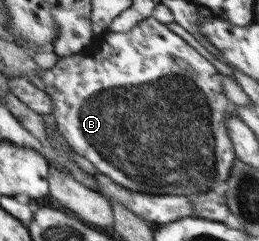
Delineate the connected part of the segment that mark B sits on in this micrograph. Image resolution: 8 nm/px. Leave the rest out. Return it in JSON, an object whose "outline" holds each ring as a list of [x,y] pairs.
{"outline":[[[151,16],[135,25],[131,31],[115,33],[108,31],[102,38],[97,39],[79,53],[60,57],[57,64],[48,71],[41,73],[47,95],[51,98],[52,113],[56,121],[56,129],[70,148],[80,156],[90,161],[97,170],[112,179],[117,185],[127,187],[131,191],[141,191],[149,195],[193,195],[211,189],[215,183],[223,183],[231,174],[235,163],[236,152],[233,142],[228,136],[225,120],[231,116],[238,116],[236,106],[225,96],[221,74],[205,57],[197,53],[187,41],[177,33],[167,29],[167,25],[159,23]]]}

